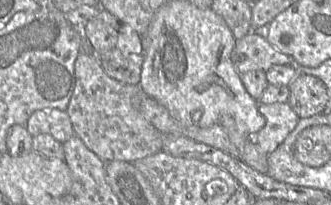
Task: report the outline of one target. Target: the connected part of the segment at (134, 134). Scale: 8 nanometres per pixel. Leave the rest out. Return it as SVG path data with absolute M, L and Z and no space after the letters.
M81 51L74 65L75 84L66 113L75 134L105 162L135 162L160 152L163 134L139 111L143 90L138 84L131 85L111 78L103 69L100 57L93 51Z

